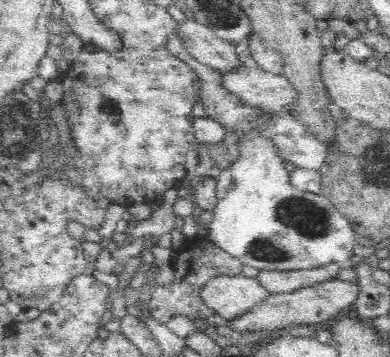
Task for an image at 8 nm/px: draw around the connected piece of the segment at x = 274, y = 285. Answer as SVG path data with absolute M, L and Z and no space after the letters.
M331 263L318 269L299 269L296 271L262 271L254 278L268 295L292 293L300 288L332 280L342 265Z

